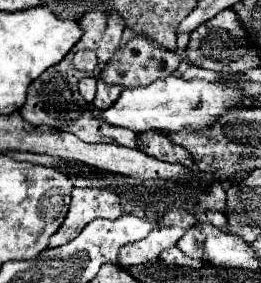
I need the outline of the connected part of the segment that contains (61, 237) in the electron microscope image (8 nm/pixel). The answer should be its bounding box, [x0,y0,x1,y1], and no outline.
[49,187,119,247]

